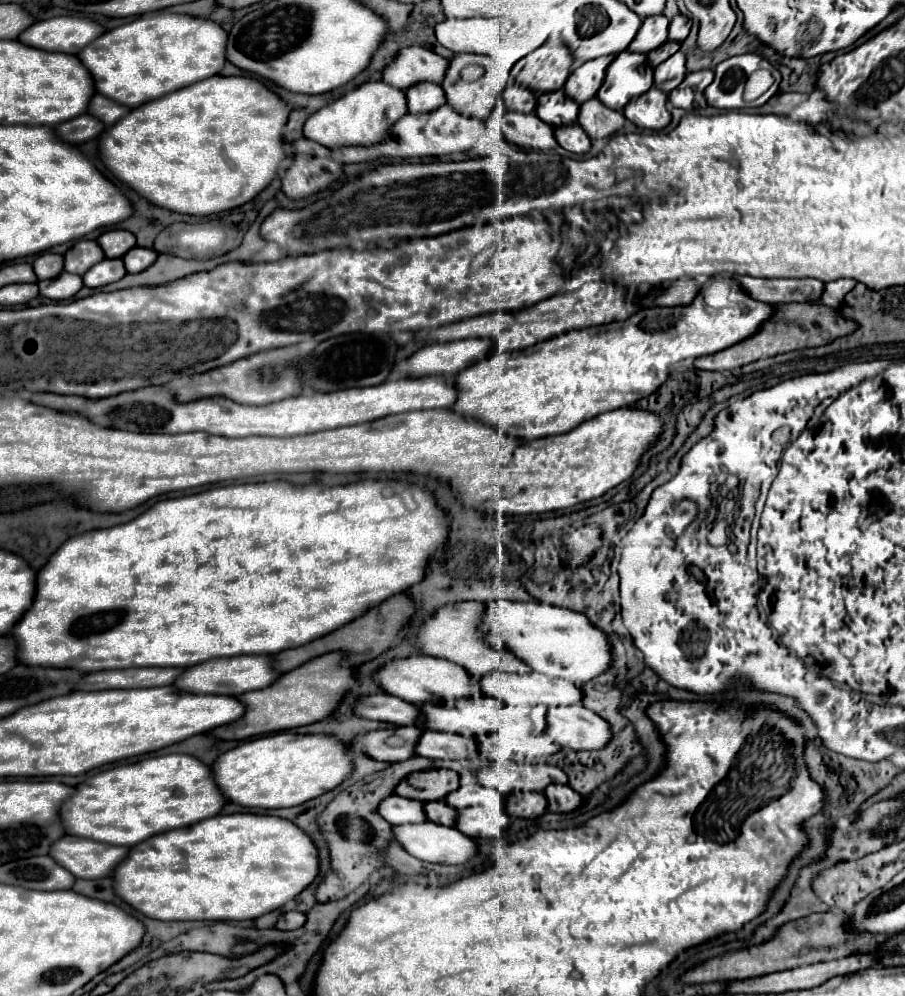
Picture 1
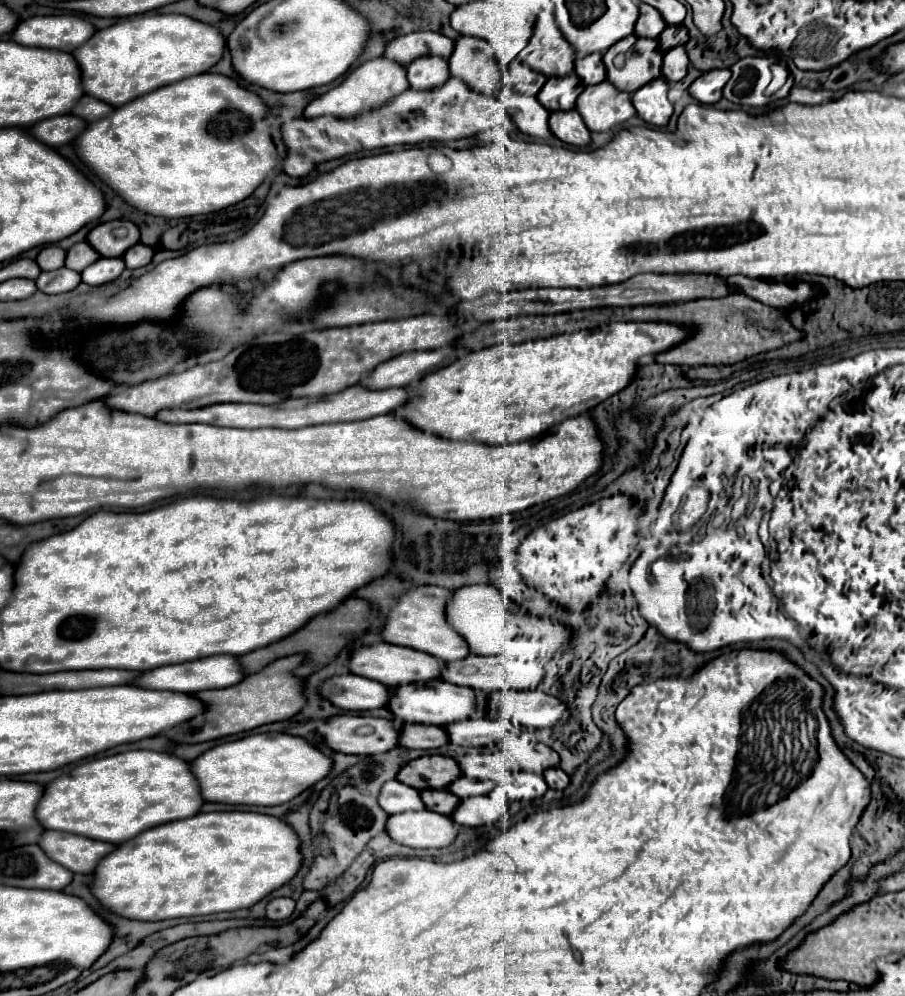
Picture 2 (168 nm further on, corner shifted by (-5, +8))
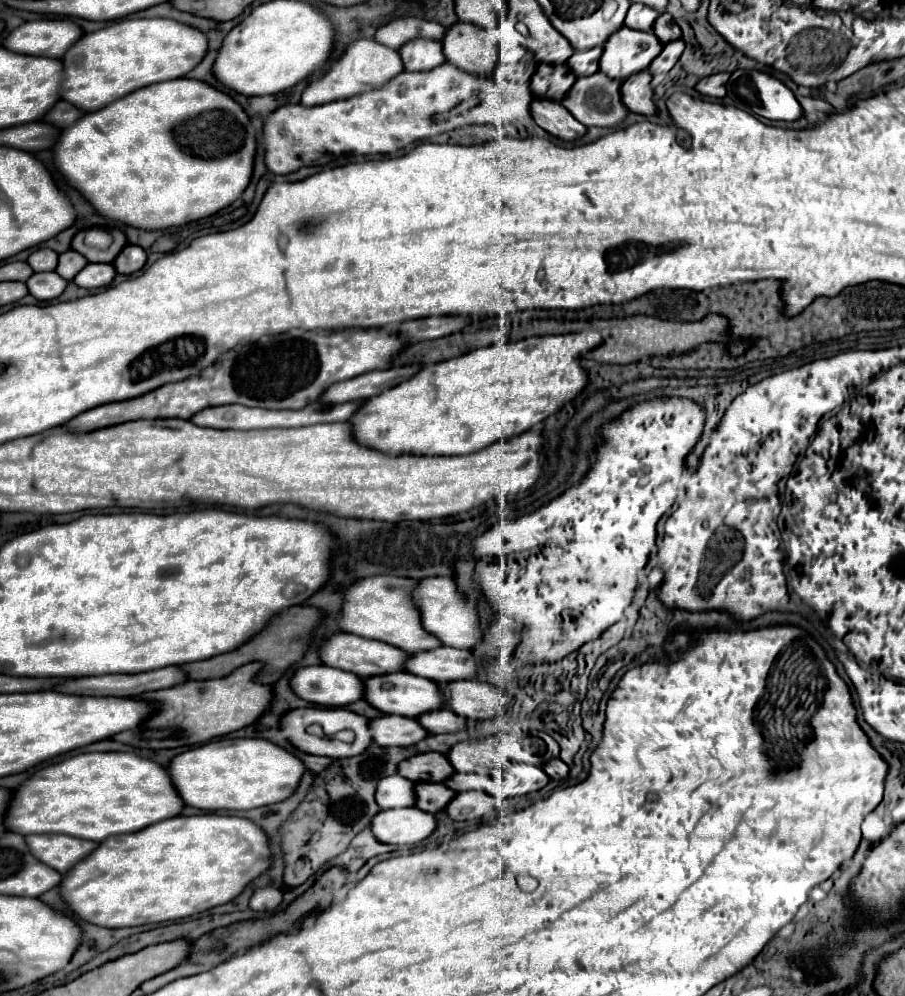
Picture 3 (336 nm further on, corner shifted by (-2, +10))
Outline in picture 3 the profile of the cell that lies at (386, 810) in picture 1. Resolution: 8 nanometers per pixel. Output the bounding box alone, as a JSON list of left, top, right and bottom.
[375,775,415,809]

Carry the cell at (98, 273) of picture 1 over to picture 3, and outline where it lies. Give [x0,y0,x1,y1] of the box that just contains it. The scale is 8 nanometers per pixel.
[73,263,115,289]

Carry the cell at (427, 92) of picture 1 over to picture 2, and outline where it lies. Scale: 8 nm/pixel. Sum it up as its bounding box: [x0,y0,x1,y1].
[406,57,450,91]

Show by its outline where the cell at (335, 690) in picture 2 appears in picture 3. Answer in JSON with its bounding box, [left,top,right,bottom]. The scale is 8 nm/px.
[289,665,363,707]

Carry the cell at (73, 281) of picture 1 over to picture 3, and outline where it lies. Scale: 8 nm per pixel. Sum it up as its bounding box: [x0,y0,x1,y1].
[27,271,67,301]

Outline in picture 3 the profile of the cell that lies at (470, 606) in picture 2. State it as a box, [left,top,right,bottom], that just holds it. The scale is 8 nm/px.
[415,577,479,647]

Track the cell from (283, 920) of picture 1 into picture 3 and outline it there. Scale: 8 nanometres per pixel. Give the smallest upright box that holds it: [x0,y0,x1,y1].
[249,887,283,911]

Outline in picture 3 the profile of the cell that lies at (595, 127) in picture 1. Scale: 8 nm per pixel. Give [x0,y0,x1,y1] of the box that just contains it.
[561,71,627,127]

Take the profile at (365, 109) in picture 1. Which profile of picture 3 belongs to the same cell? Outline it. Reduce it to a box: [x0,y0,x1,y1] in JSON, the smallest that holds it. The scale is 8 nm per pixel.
[301,39,403,107]

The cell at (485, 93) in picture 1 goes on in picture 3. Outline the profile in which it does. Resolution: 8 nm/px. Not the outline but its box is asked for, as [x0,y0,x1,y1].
[441,21,497,75]

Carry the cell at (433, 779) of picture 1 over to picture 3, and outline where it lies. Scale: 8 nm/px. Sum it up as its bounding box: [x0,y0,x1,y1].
[399,753,453,783]

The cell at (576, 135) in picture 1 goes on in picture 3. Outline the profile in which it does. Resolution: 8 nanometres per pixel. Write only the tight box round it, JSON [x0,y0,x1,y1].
[529,97,587,141]

